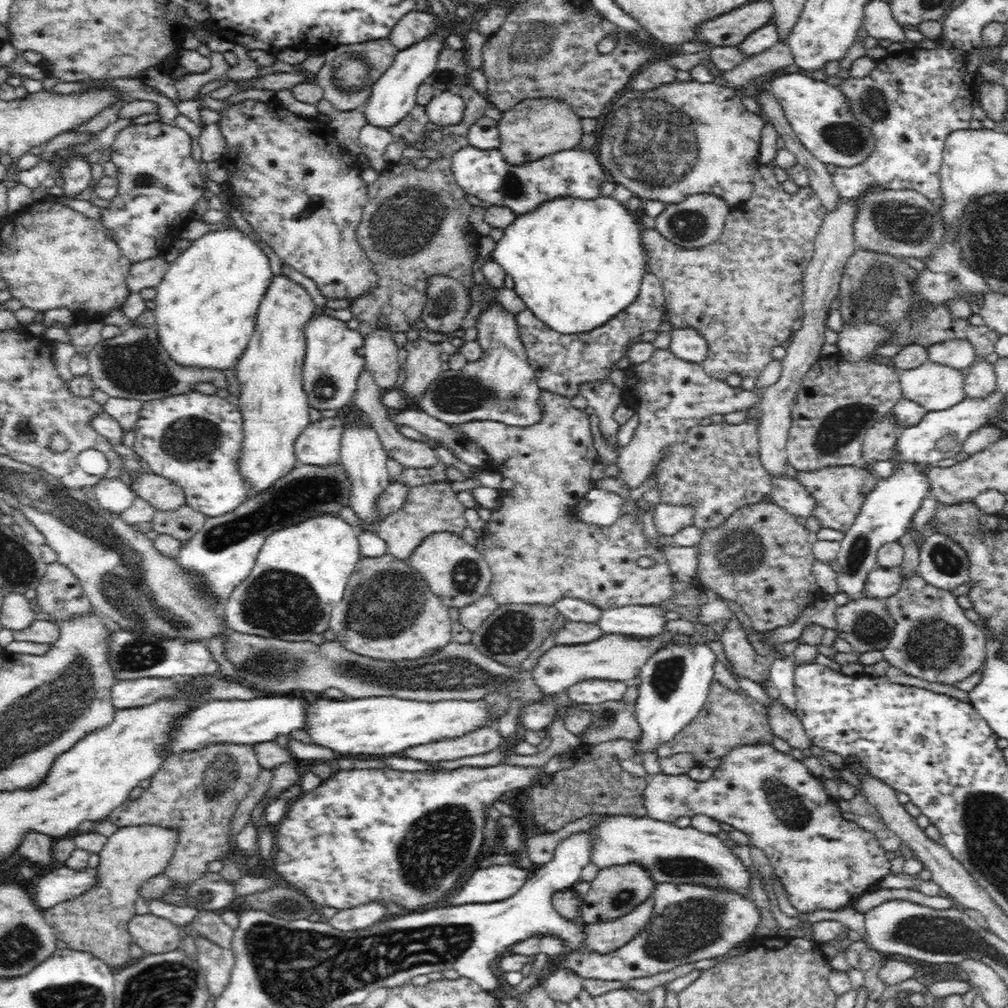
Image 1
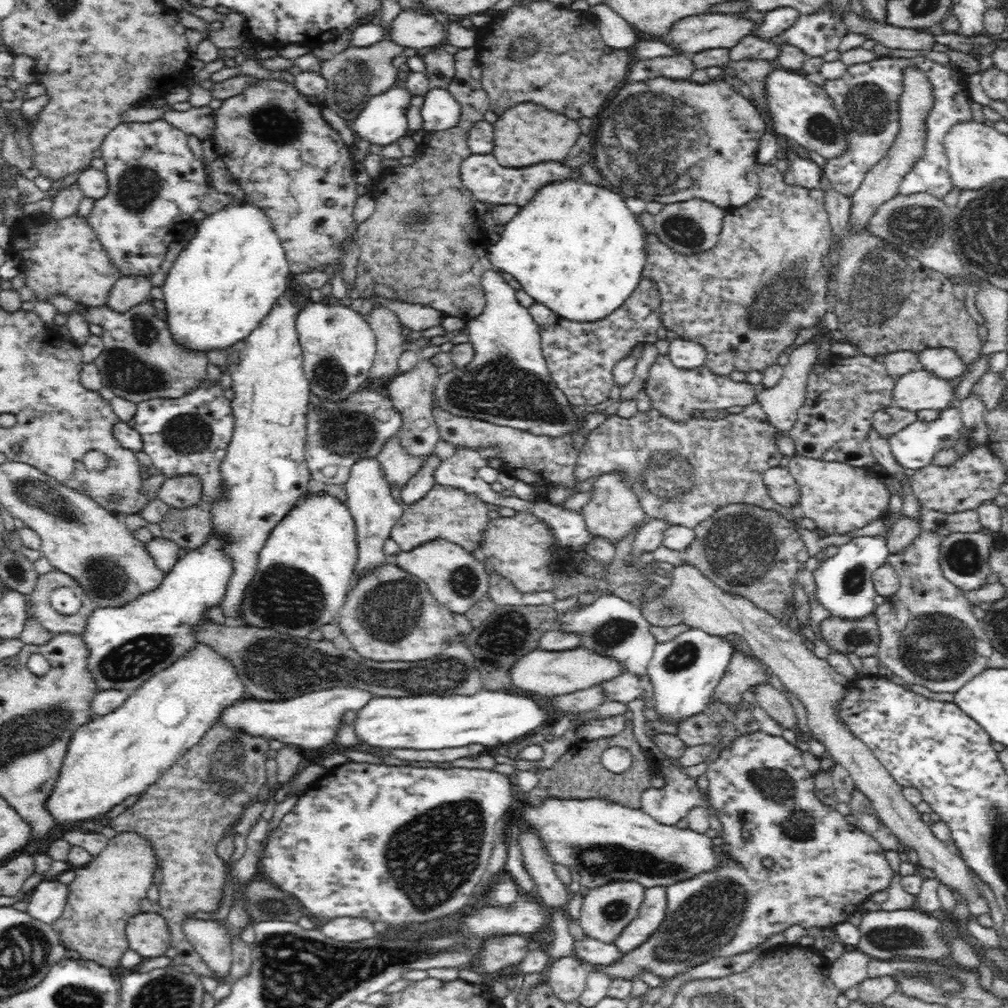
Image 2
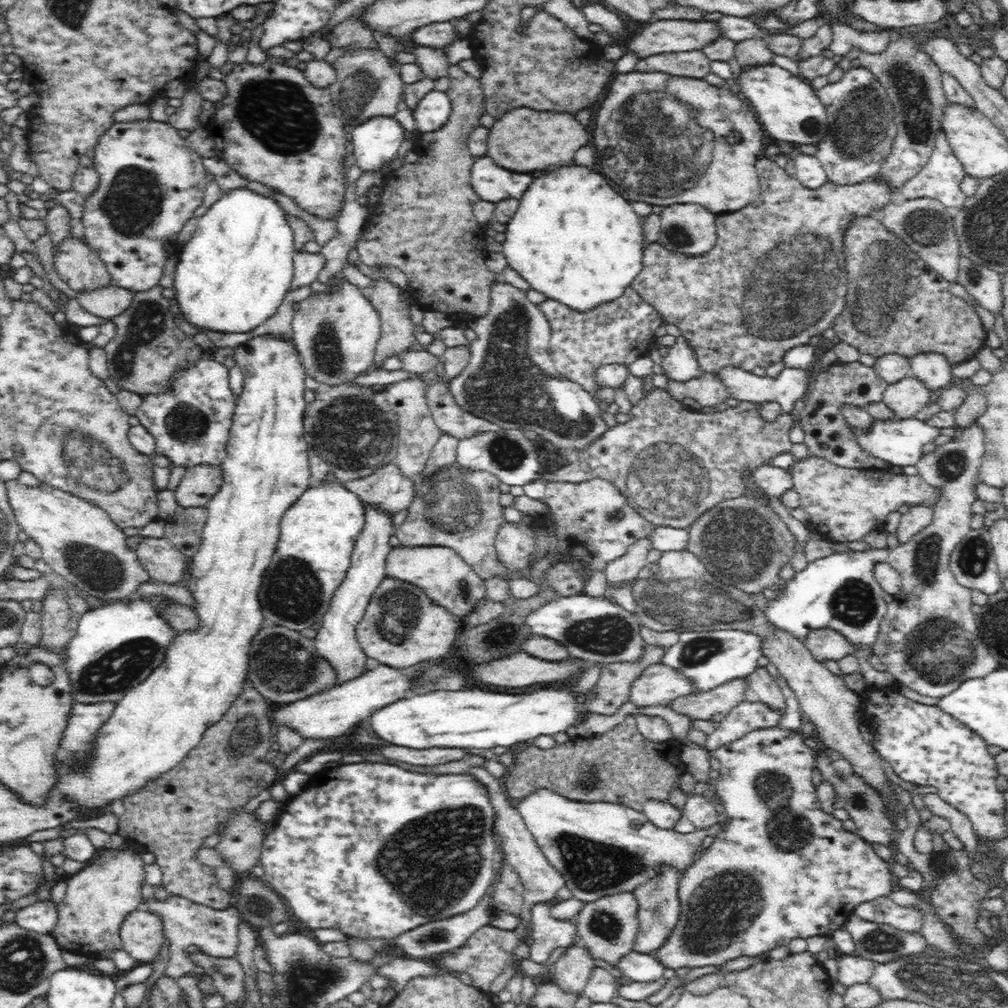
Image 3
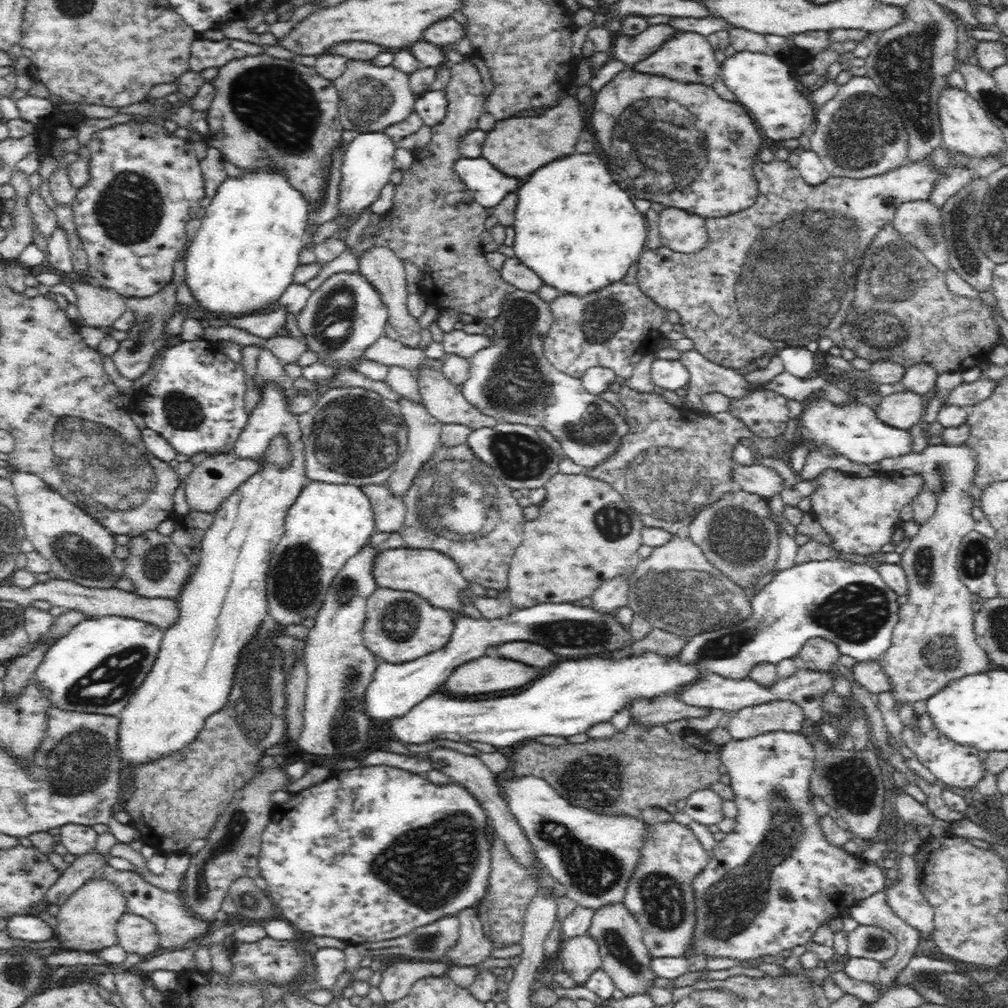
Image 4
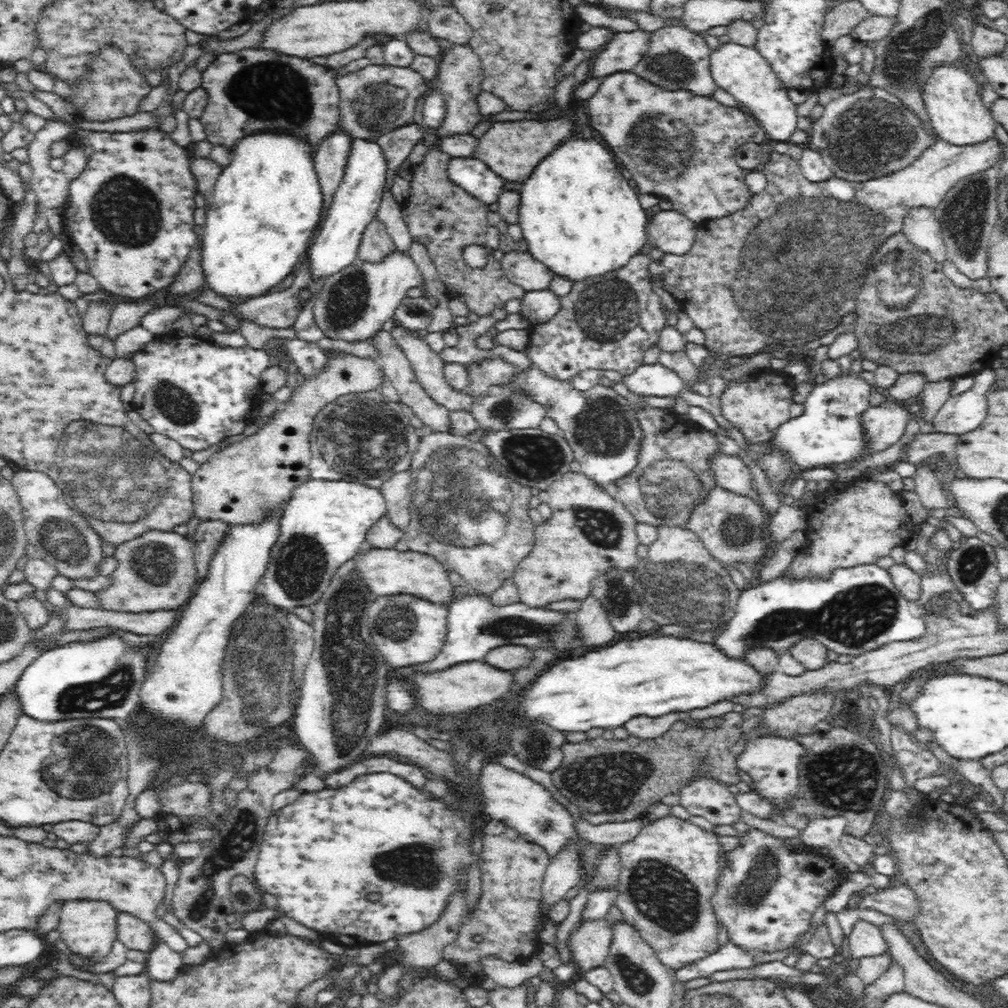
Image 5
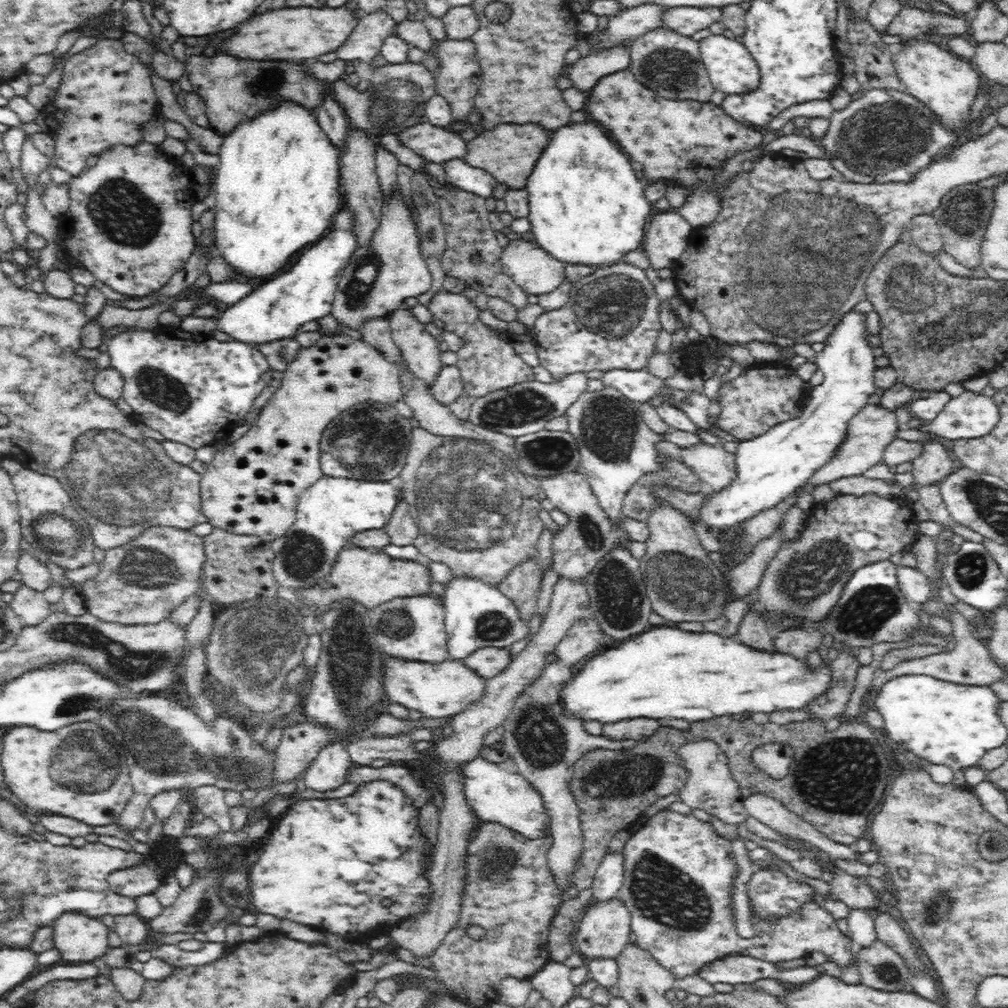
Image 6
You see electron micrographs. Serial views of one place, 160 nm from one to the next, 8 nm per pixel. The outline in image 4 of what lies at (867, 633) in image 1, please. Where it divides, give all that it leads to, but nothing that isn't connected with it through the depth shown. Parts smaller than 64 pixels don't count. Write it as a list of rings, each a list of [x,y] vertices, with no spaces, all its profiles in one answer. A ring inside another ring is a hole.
[[[814,638],[806,641],[797,658],[803,668],[828,671],[837,663],[840,655],[833,642],[824,638]]]

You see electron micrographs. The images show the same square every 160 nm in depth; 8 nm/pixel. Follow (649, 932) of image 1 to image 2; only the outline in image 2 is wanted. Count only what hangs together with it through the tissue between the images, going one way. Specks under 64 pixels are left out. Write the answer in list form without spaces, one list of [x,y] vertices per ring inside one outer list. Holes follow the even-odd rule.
[[[763,731],[746,732],[744,735],[736,737],[731,743],[730,747],[720,752],[720,756],[709,764],[707,770],[708,781],[710,782],[706,794],[699,792],[693,781],[690,781],[687,774],[682,772],[682,767],[672,758],[667,758],[660,764],[660,773],[664,777],[666,786],[660,789],[649,789],[641,795],[641,810],[648,814],[655,822],[667,826],[675,826],[680,819],[685,818],[692,808],[696,806],[703,806],[704,808],[712,807],[717,813],[717,817],[722,824],[722,845],[720,850],[724,854],[717,855],[717,865],[713,869],[708,869],[708,872],[702,872],[698,876],[691,877],[688,880],[678,882],[667,888],[668,905],[666,908],[666,918],[648,942],[636,948],[632,952],[626,953],[626,958],[614,966],[602,966],[604,971],[612,978],[622,977],[624,979],[632,979],[642,970],[646,969],[652,973],[661,976],[662,978],[675,977],[677,974],[683,973],[688,968],[710,962],[714,958],[734,956],[735,954],[742,954],[743,952],[750,952],[757,946],[766,944],[772,936],[782,934],[792,926],[800,926],[804,930],[812,930],[812,928],[829,928],[834,930],[838,924],[844,921],[851,921],[858,915],[857,907],[876,894],[876,892],[888,892],[891,888],[894,876],[894,870],[890,868],[886,860],[885,849],[872,836],[868,836],[862,832],[856,825],[848,825],[842,814],[826,805],[822,804],[818,795],[815,793],[815,785],[813,775],[806,770],[804,766],[804,758],[802,758],[803,750],[798,746],[790,744],[786,738],[782,736],[770,736],[770,734]],[[764,860],[772,860],[772,866],[764,866]]]

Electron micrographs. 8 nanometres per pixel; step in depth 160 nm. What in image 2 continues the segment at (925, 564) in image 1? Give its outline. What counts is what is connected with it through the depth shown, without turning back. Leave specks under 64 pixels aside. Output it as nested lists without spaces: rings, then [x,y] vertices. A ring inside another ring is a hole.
[[[983,528],[978,532],[955,532],[946,536],[941,549],[940,564],[946,578],[965,591],[980,590],[992,576],[990,556],[996,550],[1001,534]]]

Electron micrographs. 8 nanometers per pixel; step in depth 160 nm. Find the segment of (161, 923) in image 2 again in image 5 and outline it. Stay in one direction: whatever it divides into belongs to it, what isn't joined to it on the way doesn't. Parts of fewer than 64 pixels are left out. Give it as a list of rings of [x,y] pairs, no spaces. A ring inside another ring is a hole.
[[[116,913],[117,939],[130,950],[147,952],[156,938],[152,926],[130,913]]]

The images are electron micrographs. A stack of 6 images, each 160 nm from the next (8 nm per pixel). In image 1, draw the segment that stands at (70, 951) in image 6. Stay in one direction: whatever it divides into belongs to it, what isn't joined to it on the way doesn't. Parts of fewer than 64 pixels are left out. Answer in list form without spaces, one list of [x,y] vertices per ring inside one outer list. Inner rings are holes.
[[[130,826],[118,828],[110,835],[99,852],[96,880],[92,888],[80,896],[62,902],[52,910],[43,911],[43,916],[54,927],[57,937],[66,942],[67,948],[89,952],[103,960],[112,969],[130,958],[133,939],[127,931],[128,921],[136,916],[136,900],[142,898],[140,889],[163,873],[170,862],[175,847],[175,830],[159,826]]]

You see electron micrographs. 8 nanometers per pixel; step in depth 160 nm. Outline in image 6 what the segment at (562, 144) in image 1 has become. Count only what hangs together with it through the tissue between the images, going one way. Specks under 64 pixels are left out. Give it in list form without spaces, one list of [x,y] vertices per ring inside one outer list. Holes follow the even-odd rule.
[[[536,123],[500,124],[490,132],[483,132],[466,143],[466,156],[463,161],[472,168],[479,168],[494,178],[497,184],[506,184],[512,190],[526,189],[532,168],[538,160],[542,144],[546,144],[548,132]]]

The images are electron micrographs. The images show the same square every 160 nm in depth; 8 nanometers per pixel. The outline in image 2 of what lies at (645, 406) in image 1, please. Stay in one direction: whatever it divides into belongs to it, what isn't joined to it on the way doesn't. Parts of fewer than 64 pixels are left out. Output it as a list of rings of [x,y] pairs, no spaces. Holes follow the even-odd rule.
[[[658,355],[649,368],[644,391],[652,400],[652,408],[661,410],[666,417],[682,422],[696,411],[727,410],[746,407],[757,398],[758,392],[746,382],[734,382],[729,375],[714,374],[706,365],[694,370],[682,370],[672,364],[668,355]],[[617,472],[604,474],[594,480],[594,486],[589,494],[587,503],[579,510],[587,533],[592,538],[602,538],[610,544],[618,544],[622,542],[626,536],[630,536],[632,532],[636,532],[638,528],[644,527],[651,518],[643,511],[636,495],[631,488],[621,478]]]

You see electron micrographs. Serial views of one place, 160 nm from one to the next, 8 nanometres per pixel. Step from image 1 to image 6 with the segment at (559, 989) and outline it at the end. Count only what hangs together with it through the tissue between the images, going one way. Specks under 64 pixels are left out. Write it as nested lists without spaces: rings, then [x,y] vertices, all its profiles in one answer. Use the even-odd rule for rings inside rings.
[[[617,896],[611,899],[591,901],[577,924],[573,940],[578,953],[588,960],[596,957],[620,956],[622,950],[626,948],[626,944],[630,943],[630,936],[632,936],[632,915],[630,915],[630,909],[626,907],[626,903]]]

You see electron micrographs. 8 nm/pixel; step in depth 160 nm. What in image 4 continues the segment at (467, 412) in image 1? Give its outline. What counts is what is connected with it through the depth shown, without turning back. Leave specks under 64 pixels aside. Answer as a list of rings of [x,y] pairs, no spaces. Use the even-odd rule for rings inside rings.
[[[516,289],[495,319],[494,346],[471,357],[470,376],[460,386],[467,400],[500,422],[545,428],[559,441],[563,454],[586,470],[596,470],[616,456],[624,436],[630,434],[620,410],[587,392],[581,379],[559,373],[543,358],[542,338],[554,321],[549,302],[537,293]]]

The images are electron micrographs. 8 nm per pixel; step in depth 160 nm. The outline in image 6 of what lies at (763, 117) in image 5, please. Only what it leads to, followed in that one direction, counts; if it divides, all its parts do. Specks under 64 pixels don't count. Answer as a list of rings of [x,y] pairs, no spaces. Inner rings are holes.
[[[710,34],[698,41],[701,60],[715,90],[726,95],[743,93],[753,89],[759,79],[759,68],[739,38],[730,39],[720,34]]]

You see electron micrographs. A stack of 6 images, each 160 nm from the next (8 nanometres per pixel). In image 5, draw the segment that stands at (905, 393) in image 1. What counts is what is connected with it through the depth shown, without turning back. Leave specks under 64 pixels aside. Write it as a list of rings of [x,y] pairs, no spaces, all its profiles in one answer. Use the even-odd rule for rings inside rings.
[[[889,399],[880,406],[872,406],[860,415],[859,424],[863,428],[863,451],[854,457],[854,462],[868,460],[890,448],[904,436],[910,412],[903,404]],[[867,446],[867,447],[866,447]]]

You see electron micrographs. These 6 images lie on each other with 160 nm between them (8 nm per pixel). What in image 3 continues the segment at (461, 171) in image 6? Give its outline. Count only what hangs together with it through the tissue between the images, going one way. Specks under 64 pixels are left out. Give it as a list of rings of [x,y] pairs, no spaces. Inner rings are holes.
[[[486,155],[471,162],[470,184],[481,200],[497,203],[507,198],[519,198],[528,188],[532,176],[506,172]]]

